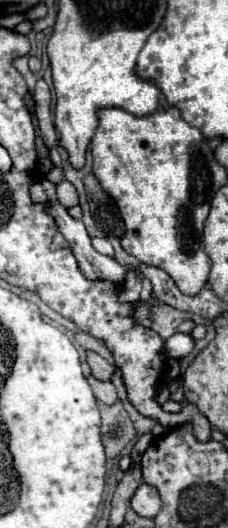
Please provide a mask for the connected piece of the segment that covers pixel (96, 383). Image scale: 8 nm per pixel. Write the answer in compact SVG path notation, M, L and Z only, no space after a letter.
M88 376L88 382L94 390L94 396L104 402L104 404L114 404L118 398L116 398L116 388L112 382L102 382L102 380L96 380L92 376Z

